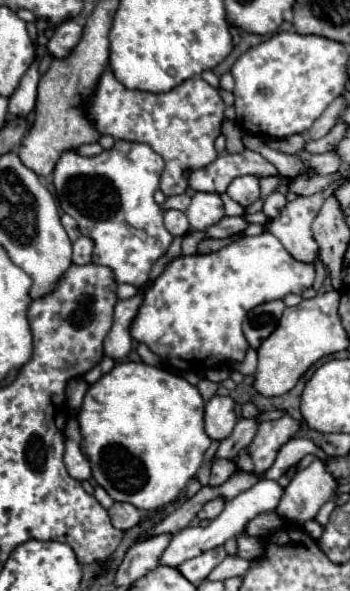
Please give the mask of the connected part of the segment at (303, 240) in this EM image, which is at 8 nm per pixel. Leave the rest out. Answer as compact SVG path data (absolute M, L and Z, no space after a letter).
M322 192L314 196L298 196L292 200L278 218L270 220L268 224L250 224L244 234L262 234L262 232L272 232L282 246L290 252L294 260L300 260L304 264L314 264L318 260L318 242L312 234L312 222L316 214L320 212L324 204Z

